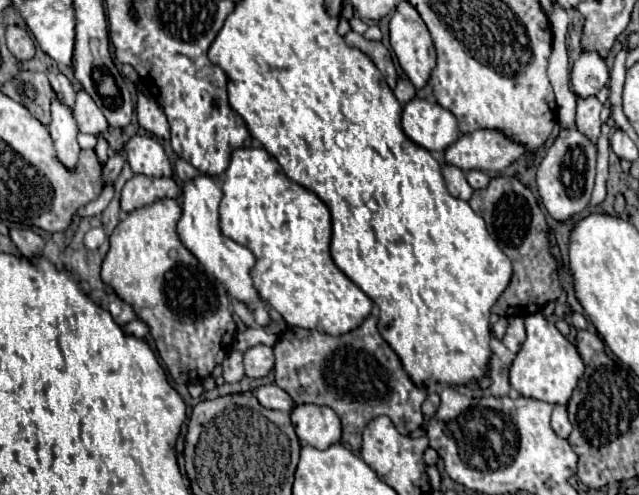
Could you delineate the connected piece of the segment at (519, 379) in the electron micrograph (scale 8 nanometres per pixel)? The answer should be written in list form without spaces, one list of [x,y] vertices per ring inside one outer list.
[[[530,314],[526,320],[526,342],[522,344],[516,360],[510,368],[510,384],[522,396],[544,400],[550,404],[568,404],[572,390],[578,384],[578,378],[584,374],[582,358],[576,346],[566,340],[552,322],[542,314]]]

